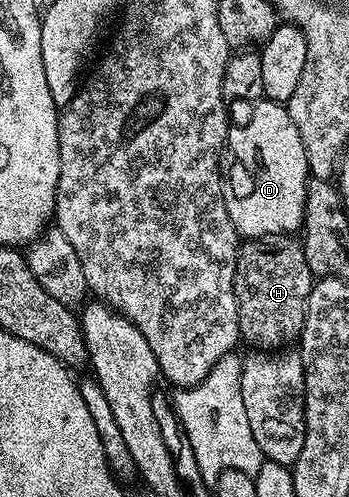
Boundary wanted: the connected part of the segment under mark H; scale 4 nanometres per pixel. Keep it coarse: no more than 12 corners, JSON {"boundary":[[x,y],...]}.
{"boundary":[[301,240],[238,246],[238,331],[258,351],[302,336],[316,278]]}

